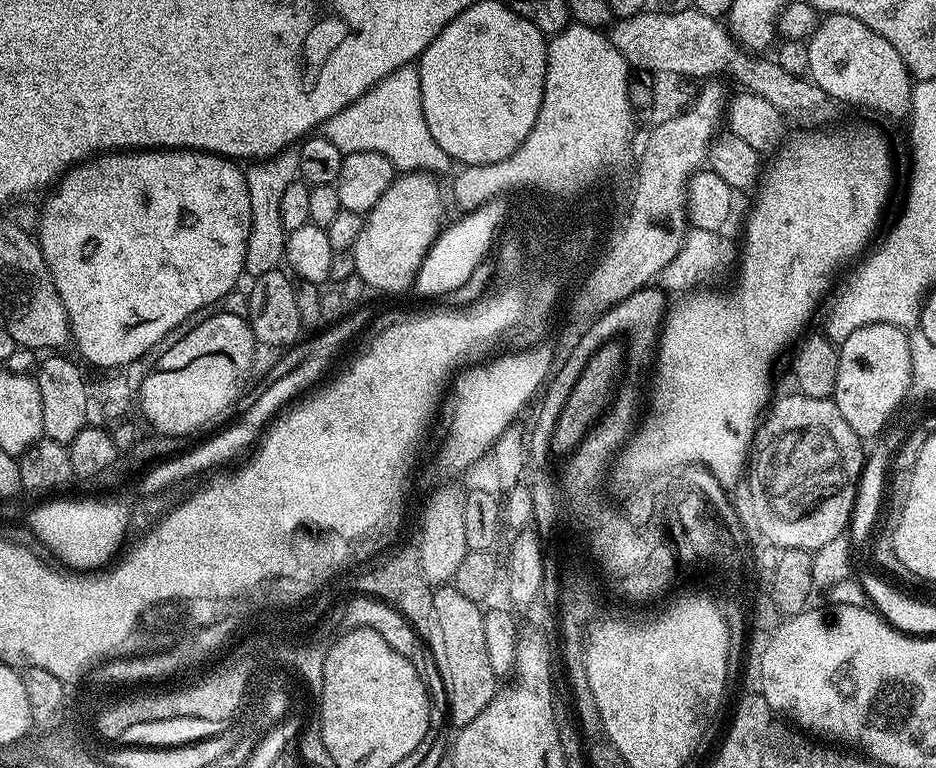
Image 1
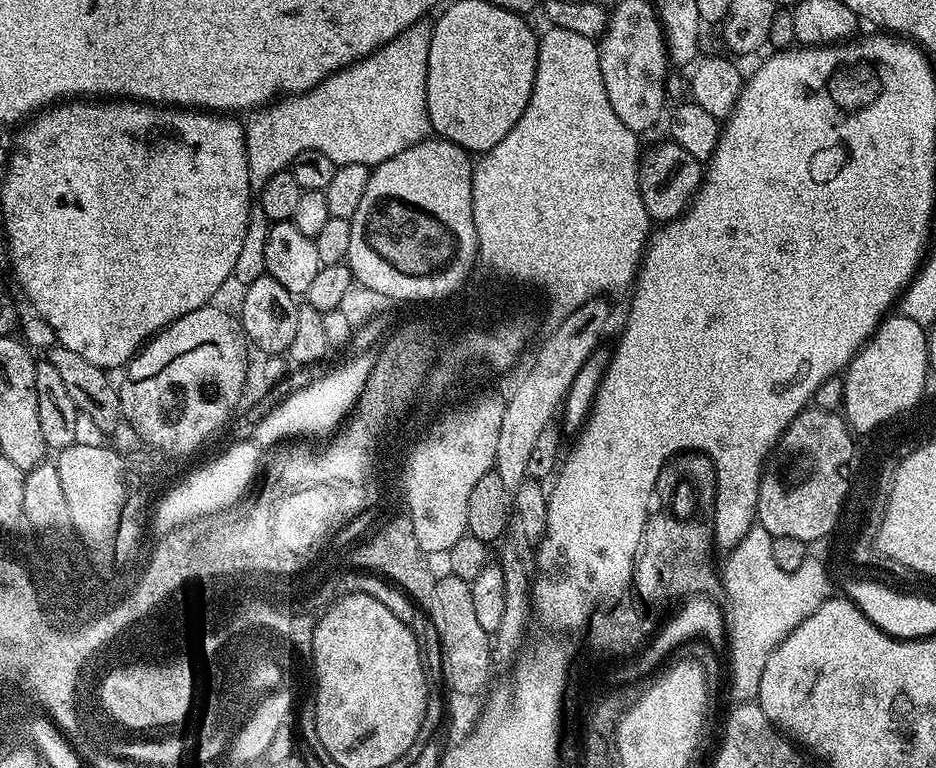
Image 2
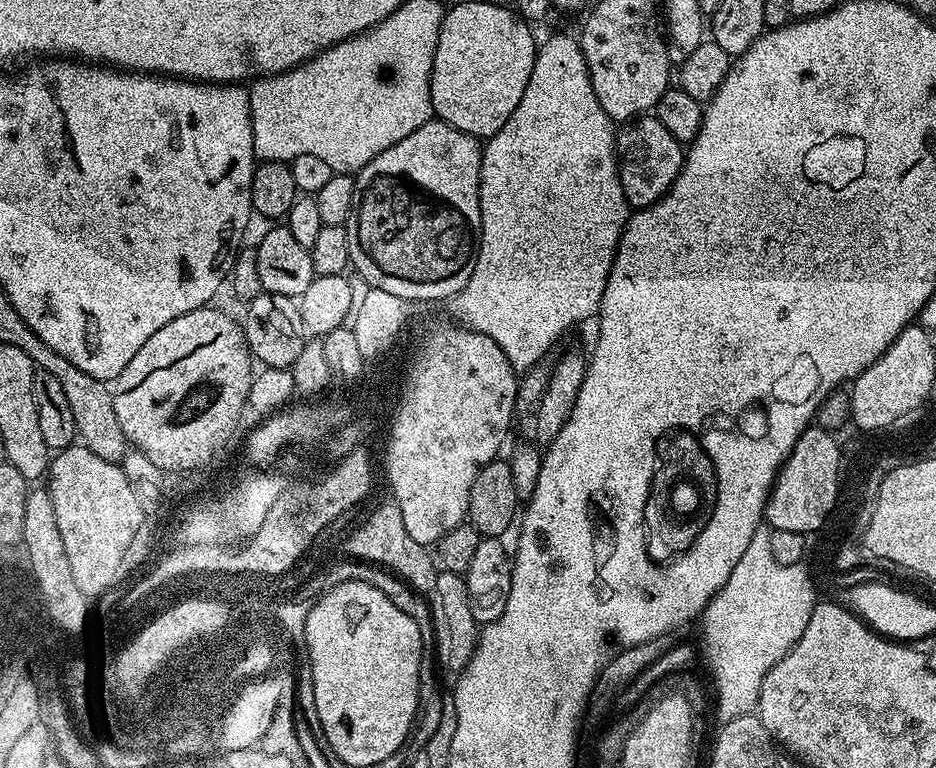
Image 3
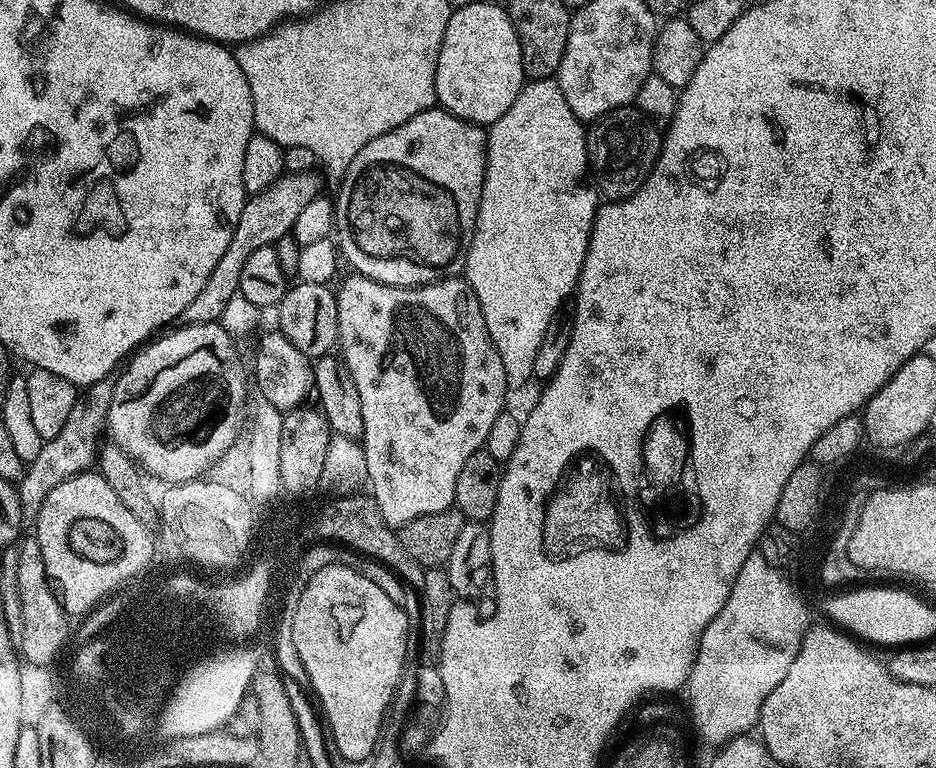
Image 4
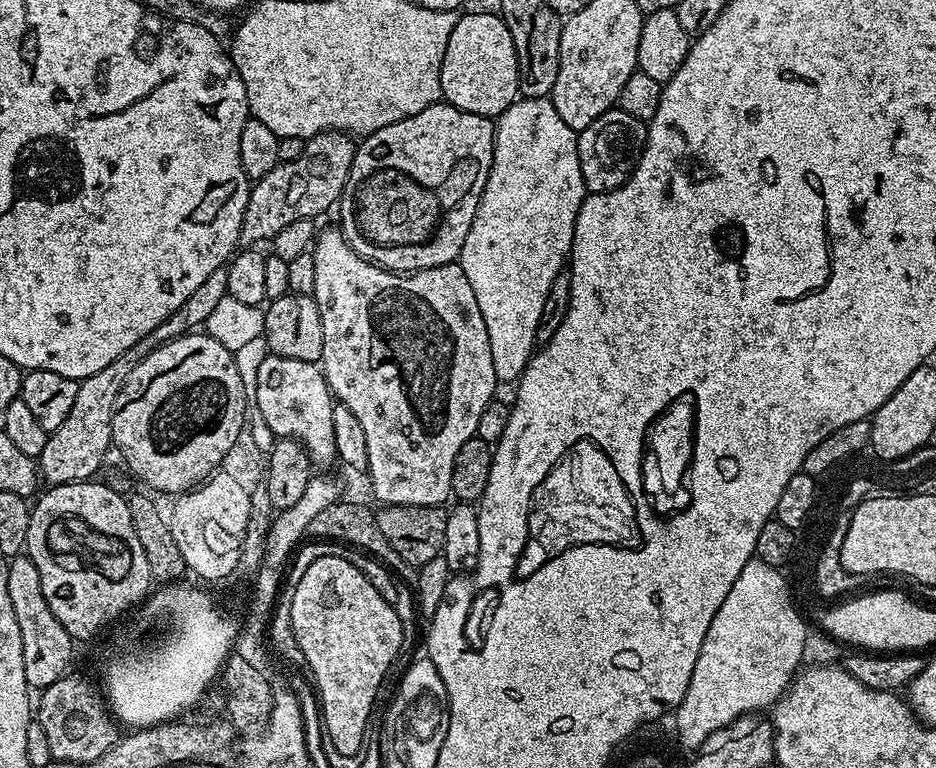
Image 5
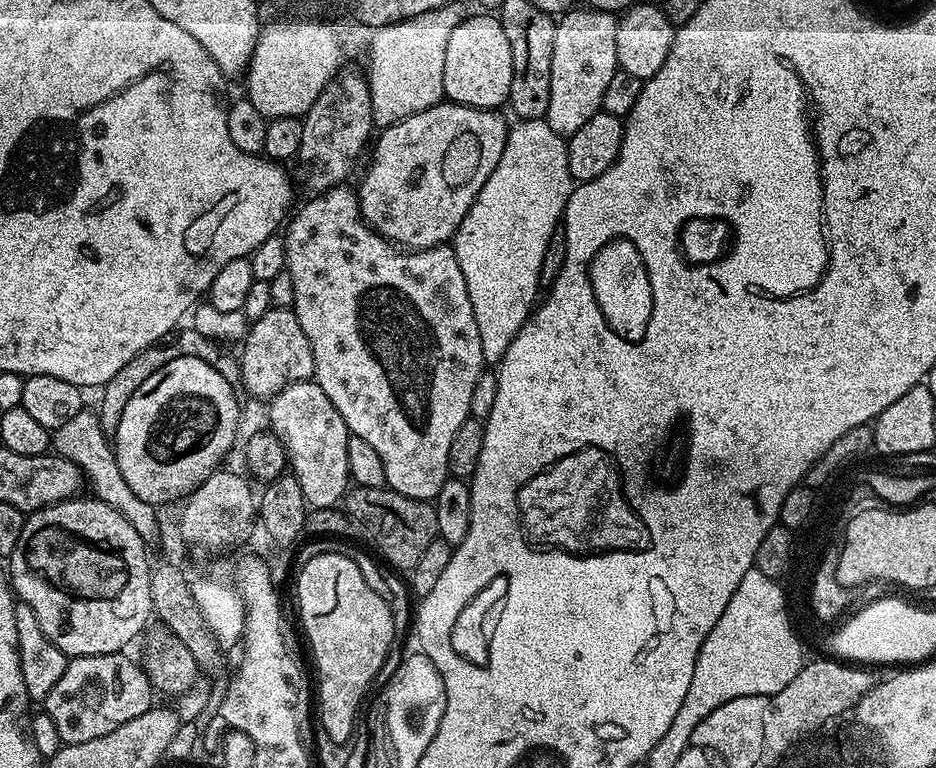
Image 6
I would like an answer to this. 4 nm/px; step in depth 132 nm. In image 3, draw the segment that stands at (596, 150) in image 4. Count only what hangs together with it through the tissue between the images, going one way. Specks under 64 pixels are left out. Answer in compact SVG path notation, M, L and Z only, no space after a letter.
M645 114L627 121L616 134L616 169L629 209L648 208L671 192L672 184L684 165L685 155L680 141L666 130L666 126L662 126L655 115Z

